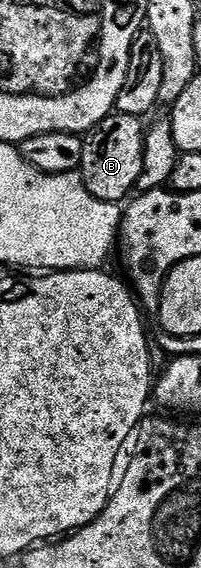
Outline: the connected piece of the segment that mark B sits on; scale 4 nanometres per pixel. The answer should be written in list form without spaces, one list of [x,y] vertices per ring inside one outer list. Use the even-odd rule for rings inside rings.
[[[117,111],[105,117],[95,129],[85,134],[80,172],[86,190],[101,201],[125,202],[135,192],[140,171],[144,167],[145,138],[146,129],[142,117]]]

